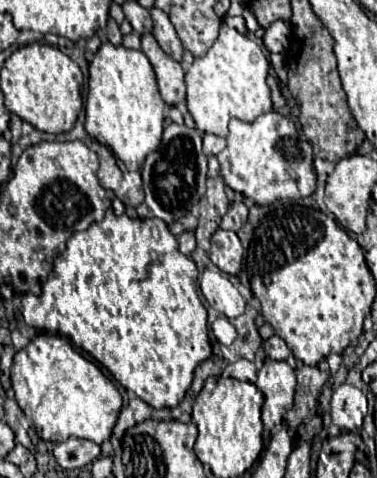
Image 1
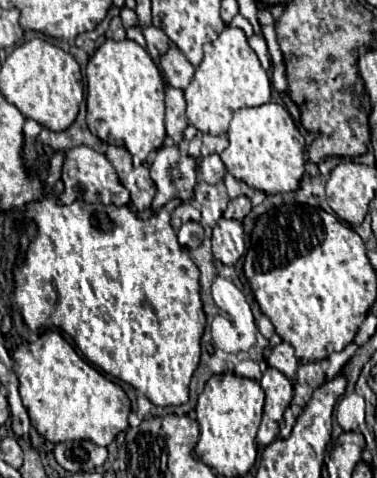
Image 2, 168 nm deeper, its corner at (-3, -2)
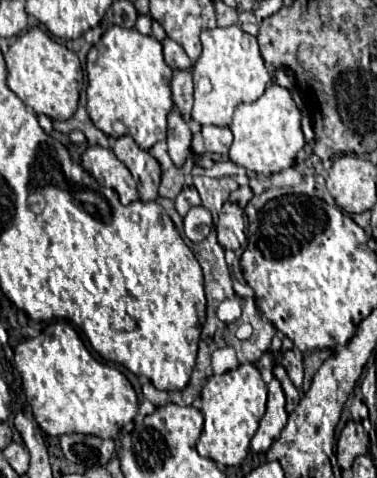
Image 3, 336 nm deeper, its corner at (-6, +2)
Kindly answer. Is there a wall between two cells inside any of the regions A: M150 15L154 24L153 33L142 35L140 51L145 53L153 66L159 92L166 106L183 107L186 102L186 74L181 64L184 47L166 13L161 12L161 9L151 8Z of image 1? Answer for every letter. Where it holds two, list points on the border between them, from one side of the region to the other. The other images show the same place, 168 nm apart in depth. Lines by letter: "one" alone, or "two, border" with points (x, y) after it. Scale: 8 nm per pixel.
A: two, border (151, 35), (156, 40), (158, 46), (170, 58), (180, 63)

